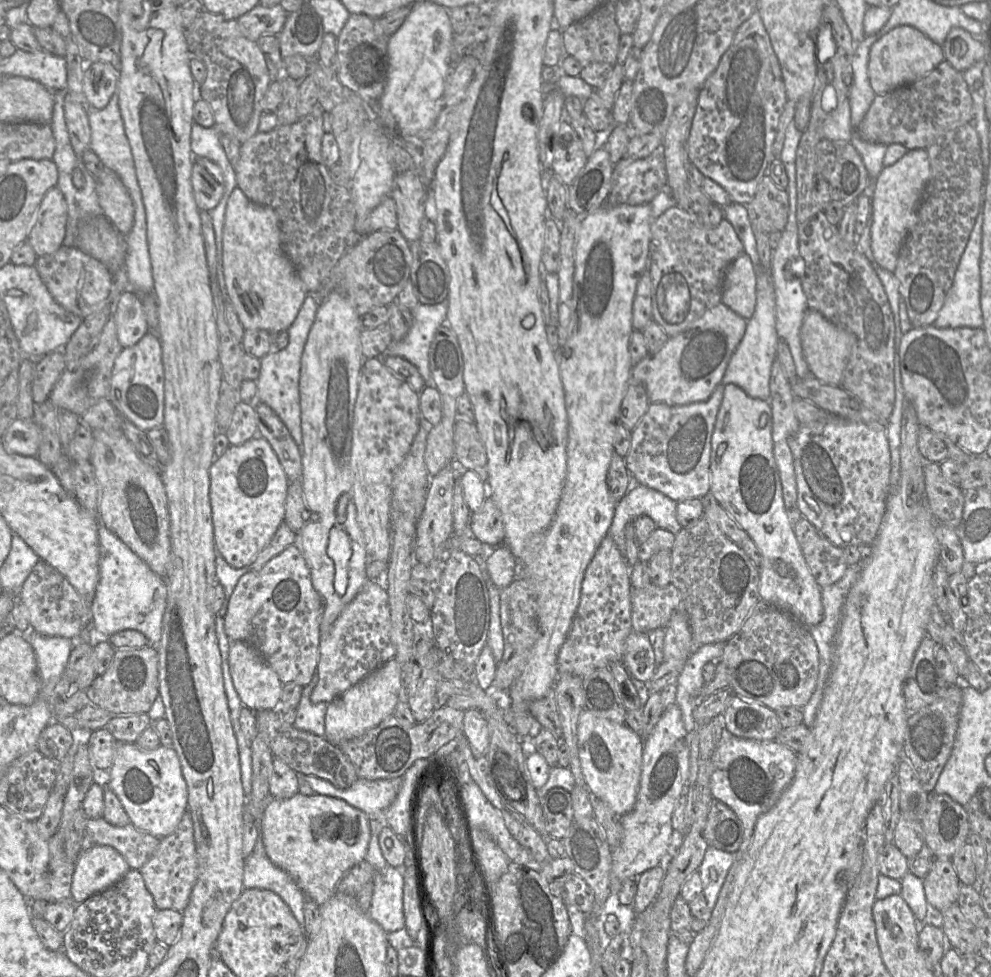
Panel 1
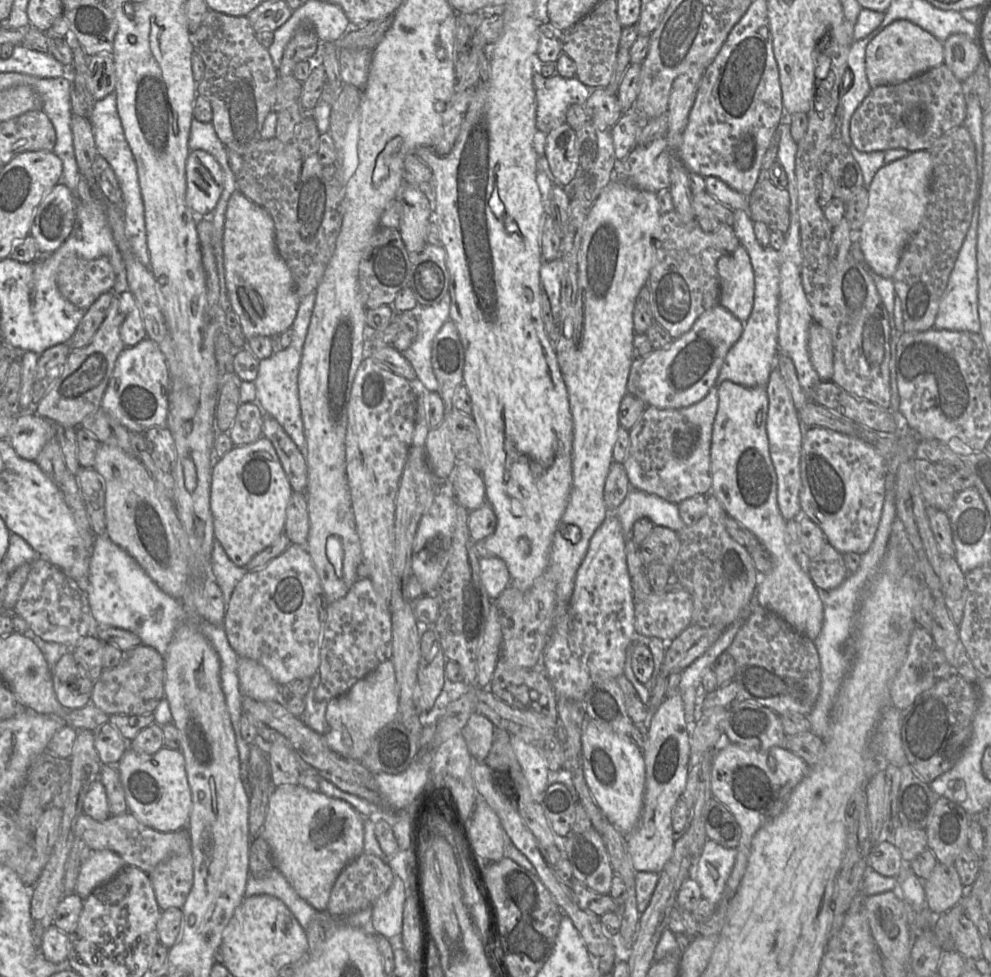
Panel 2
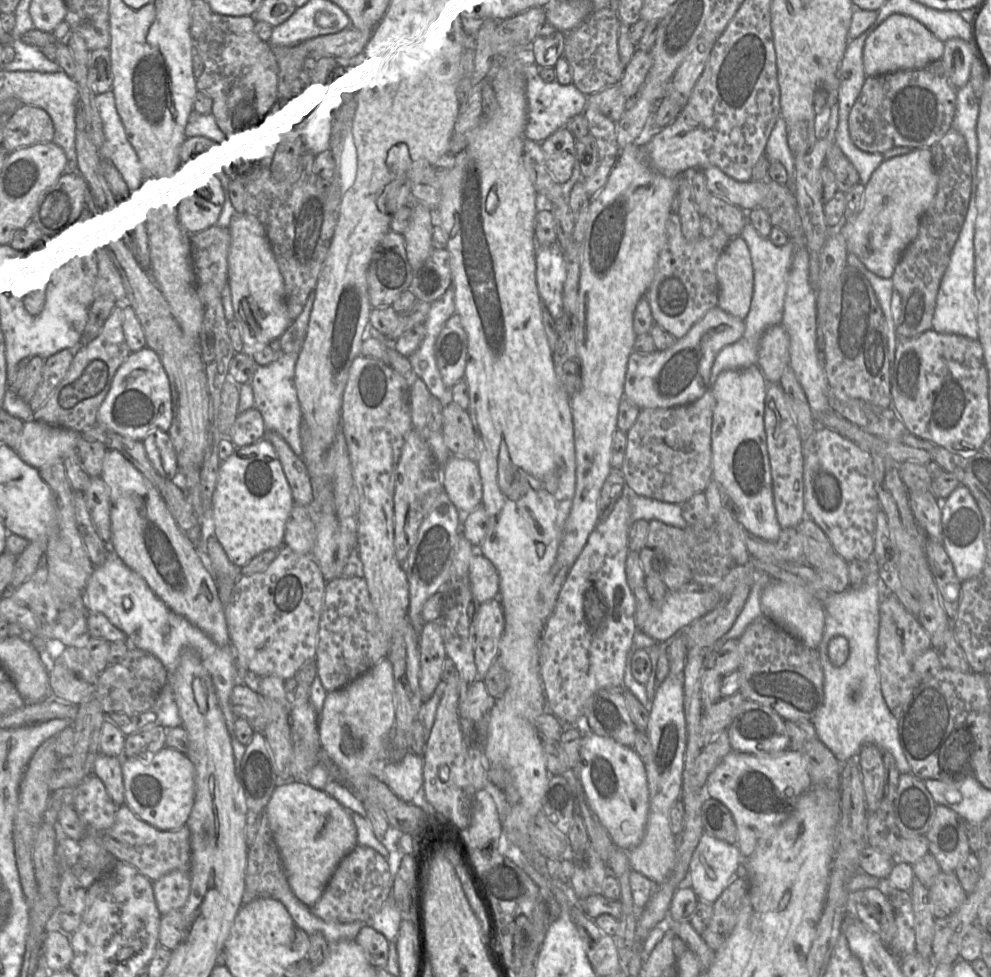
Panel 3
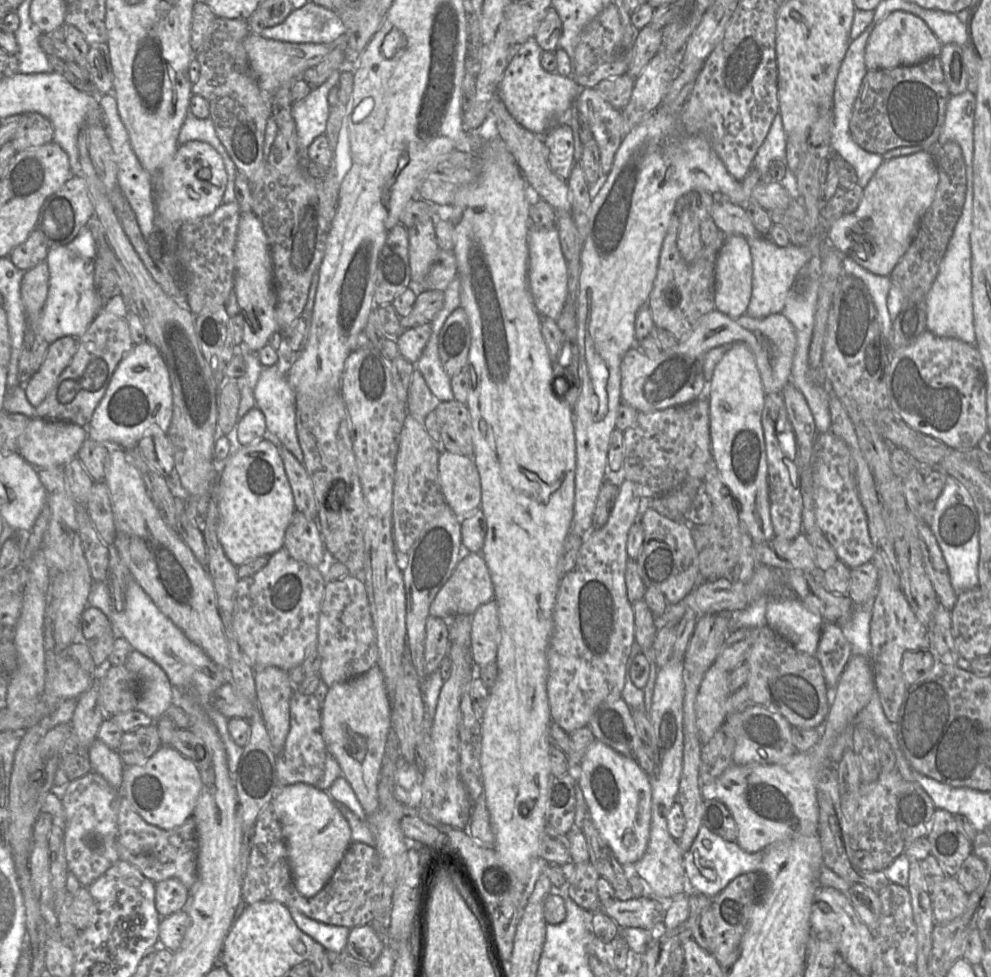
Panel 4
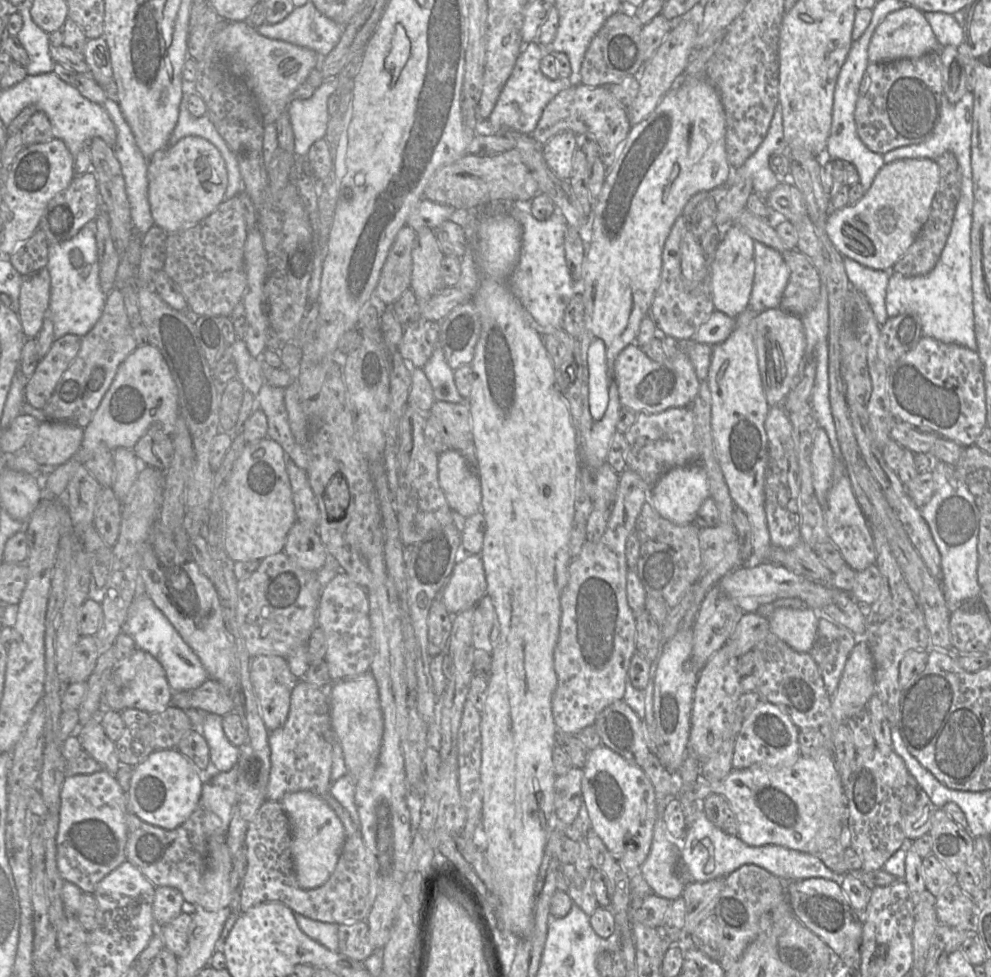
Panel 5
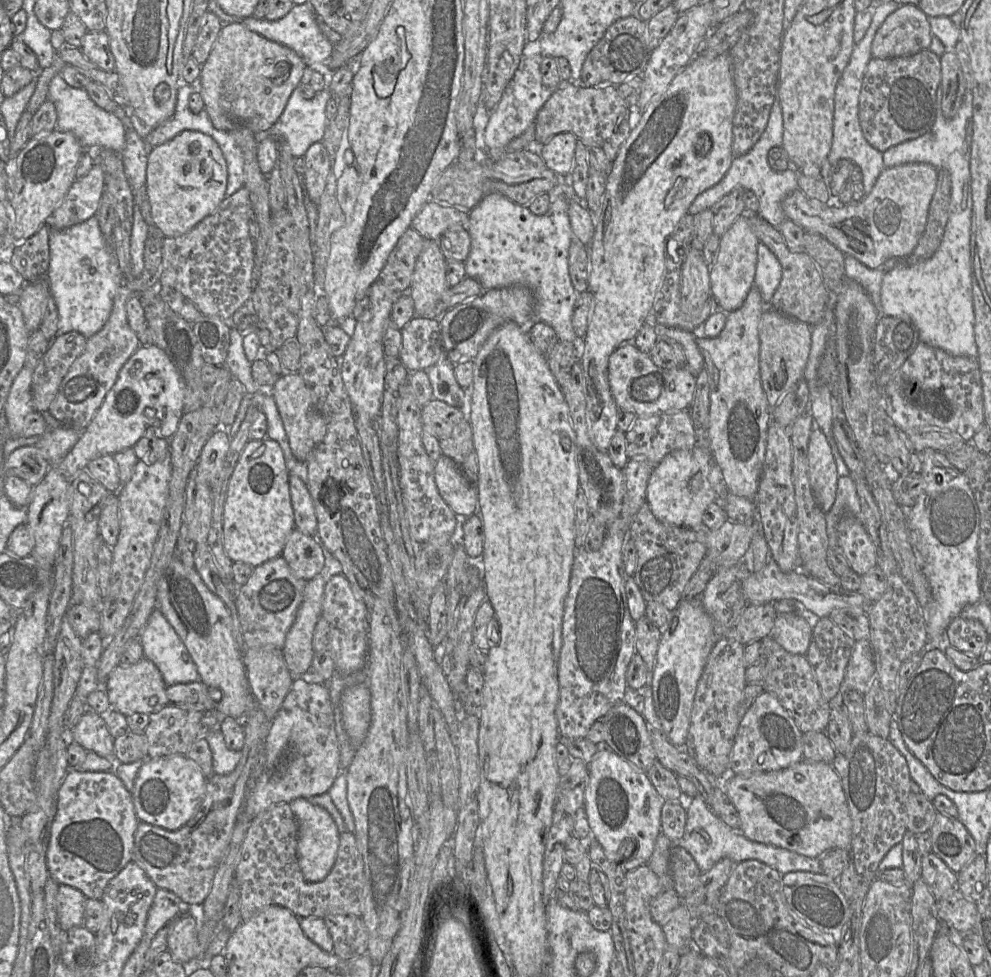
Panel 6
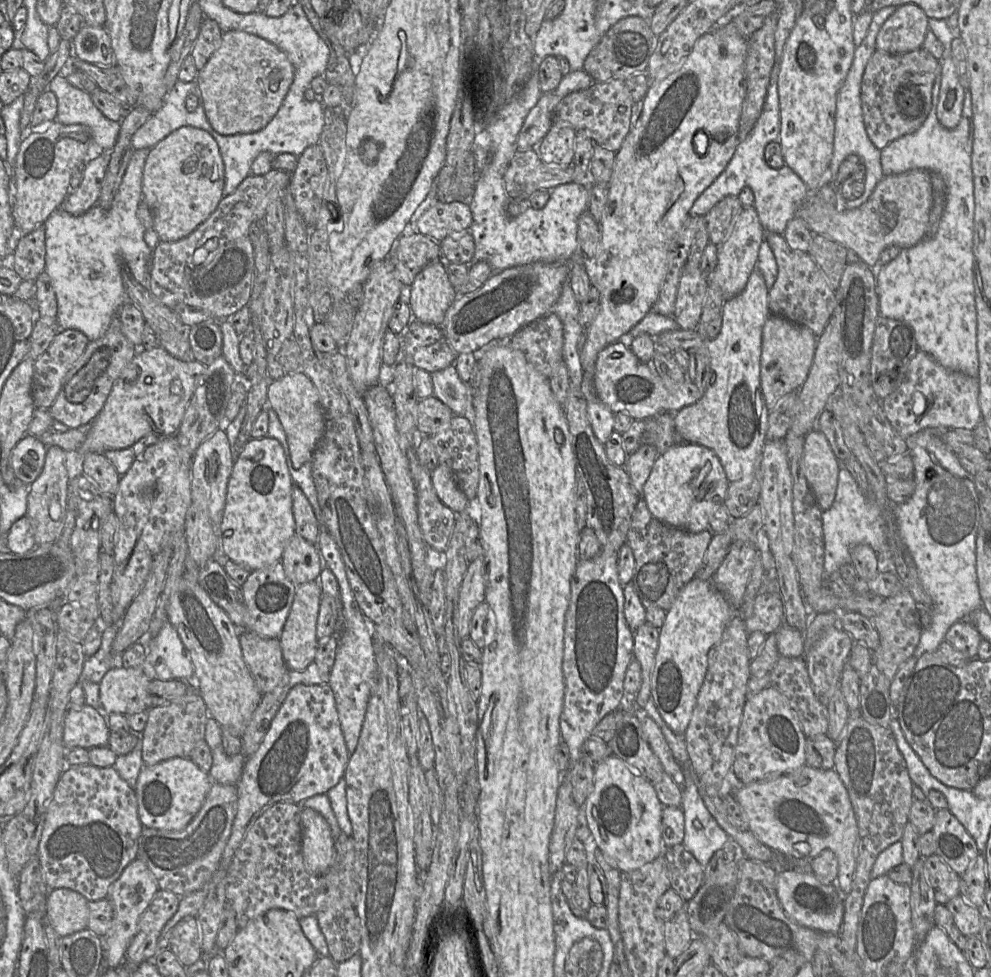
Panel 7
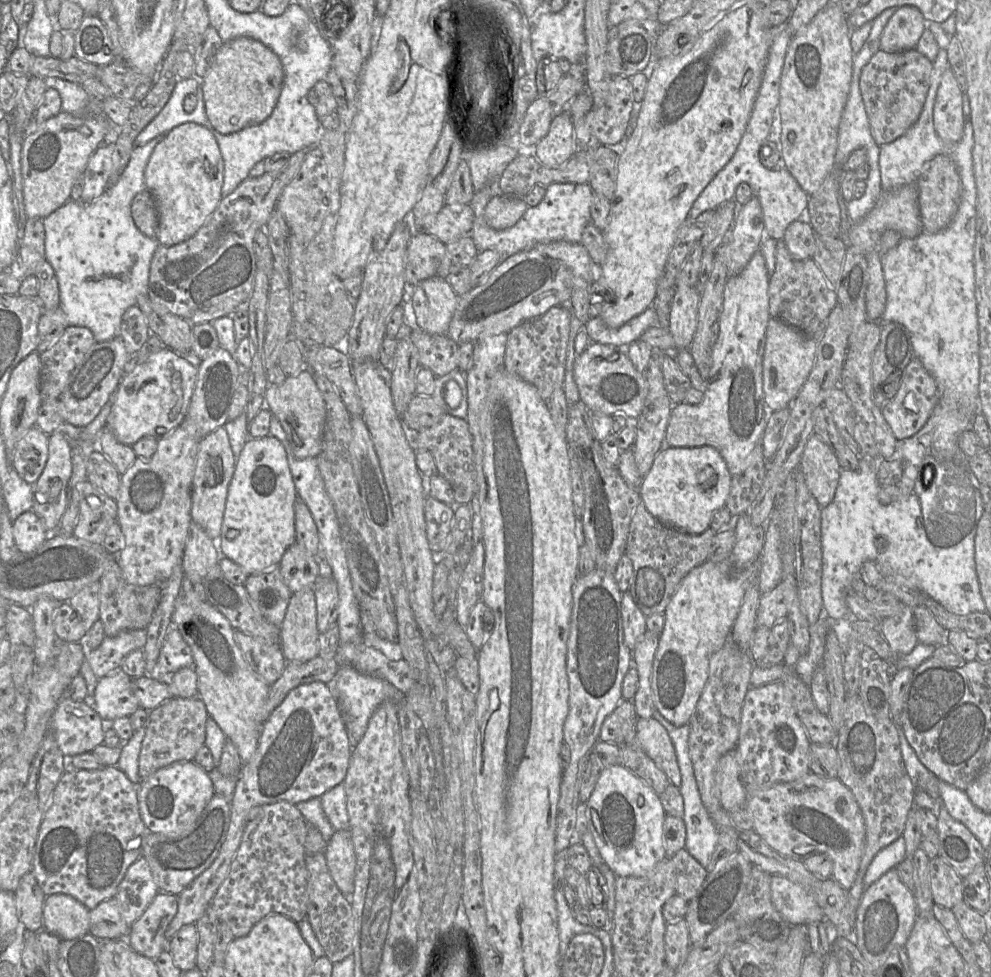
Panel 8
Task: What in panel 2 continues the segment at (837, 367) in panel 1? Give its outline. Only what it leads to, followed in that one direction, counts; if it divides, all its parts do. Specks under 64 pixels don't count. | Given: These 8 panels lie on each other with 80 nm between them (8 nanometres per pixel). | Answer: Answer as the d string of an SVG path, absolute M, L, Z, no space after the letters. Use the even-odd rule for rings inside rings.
M813 321L809 328L808 348L811 363L822 381L833 376L833 344L829 331Z

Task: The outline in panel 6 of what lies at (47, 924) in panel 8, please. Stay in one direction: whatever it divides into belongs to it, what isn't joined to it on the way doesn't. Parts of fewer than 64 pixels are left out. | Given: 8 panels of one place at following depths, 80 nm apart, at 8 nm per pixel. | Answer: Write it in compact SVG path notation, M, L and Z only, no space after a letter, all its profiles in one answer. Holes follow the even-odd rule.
M60 885L57 893L57 914L64 931L83 925L84 907L87 898L78 889Z

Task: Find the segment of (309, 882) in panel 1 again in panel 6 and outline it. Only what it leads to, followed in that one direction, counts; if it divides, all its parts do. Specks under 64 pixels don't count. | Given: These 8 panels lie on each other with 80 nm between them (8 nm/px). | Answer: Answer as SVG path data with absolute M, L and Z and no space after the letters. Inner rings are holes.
M296 798L289 805L298 823L297 860L303 877L308 882L322 881L336 860L340 836L336 823L325 809L305 798Z

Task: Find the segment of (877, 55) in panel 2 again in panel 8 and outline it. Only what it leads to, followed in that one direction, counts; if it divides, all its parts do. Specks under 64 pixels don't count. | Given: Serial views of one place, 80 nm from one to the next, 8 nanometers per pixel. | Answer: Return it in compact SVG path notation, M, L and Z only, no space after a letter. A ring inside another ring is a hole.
M900 6L890 17L883 30L880 49L886 52L915 49L925 29L926 21L916 7Z

